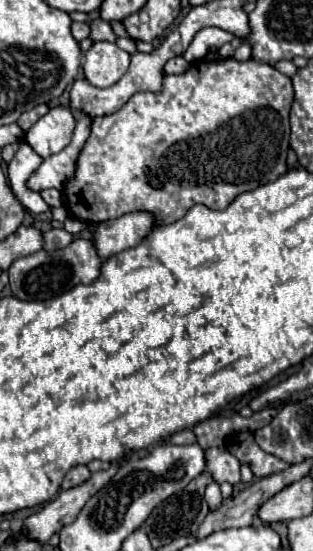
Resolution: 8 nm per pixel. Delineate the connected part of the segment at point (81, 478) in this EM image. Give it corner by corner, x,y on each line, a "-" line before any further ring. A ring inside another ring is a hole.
76,465
76,467
72,467
72,469
66,473
66,477
64,477
64,481
62,481
62,489
70,489
70,487
76,487
76,485
82,485
82,483
88,481
88,479
90,479
88,467
86,467
86,465

